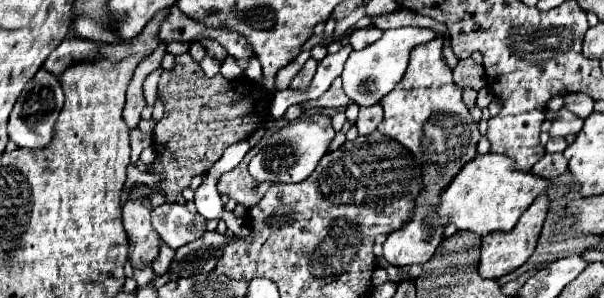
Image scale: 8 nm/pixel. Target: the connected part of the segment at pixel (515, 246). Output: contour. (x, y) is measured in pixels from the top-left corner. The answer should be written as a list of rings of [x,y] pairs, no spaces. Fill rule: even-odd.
[[[546,193],[538,195],[538,199],[534,199],[534,203],[522,213],[522,217],[518,219],[518,223],[514,225],[512,231],[504,233],[504,231],[494,231],[486,237],[482,237],[482,255],[480,255],[480,275],[486,277],[486,279],[496,279],[496,277],[502,277],[514,269],[518,269],[532,253],[534,253],[534,247],[536,247],[536,239],[540,235],[540,229],[542,229],[542,223],[546,219],[546,213],[548,213],[548,207],[550,207],[550,199]]]

